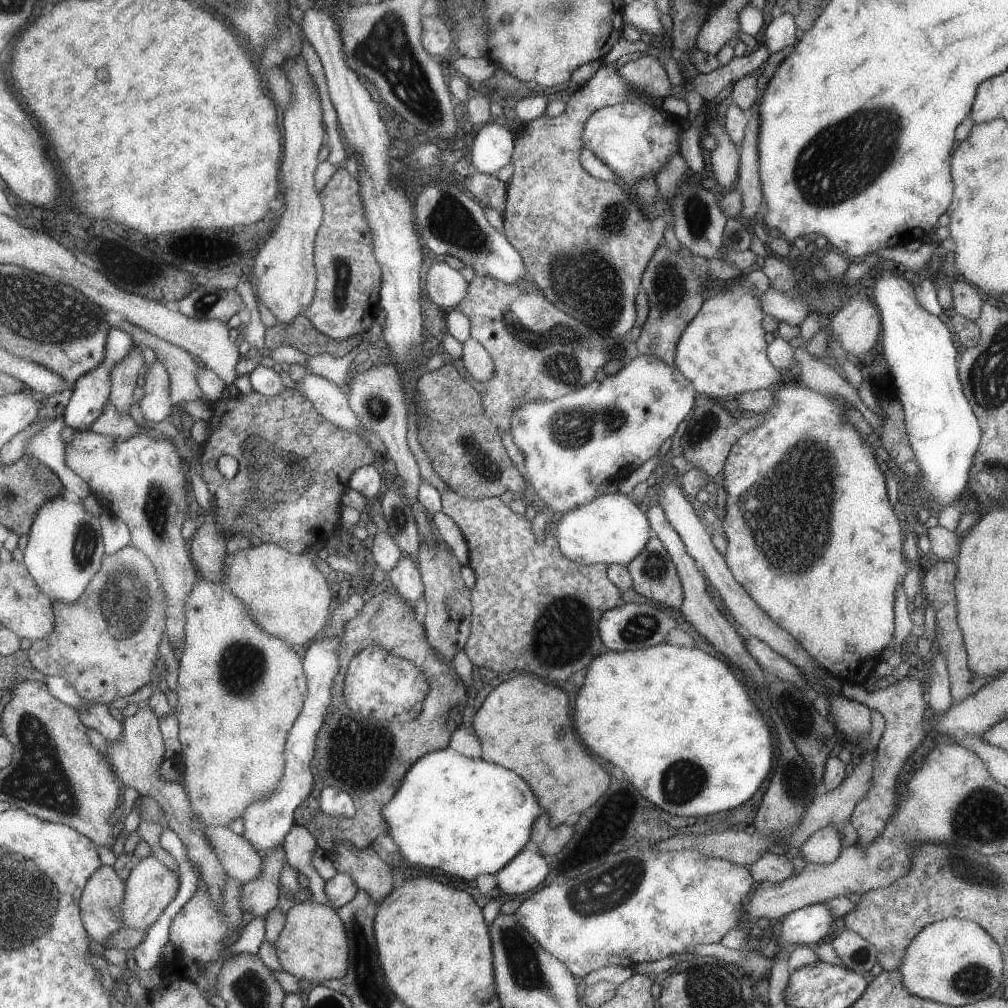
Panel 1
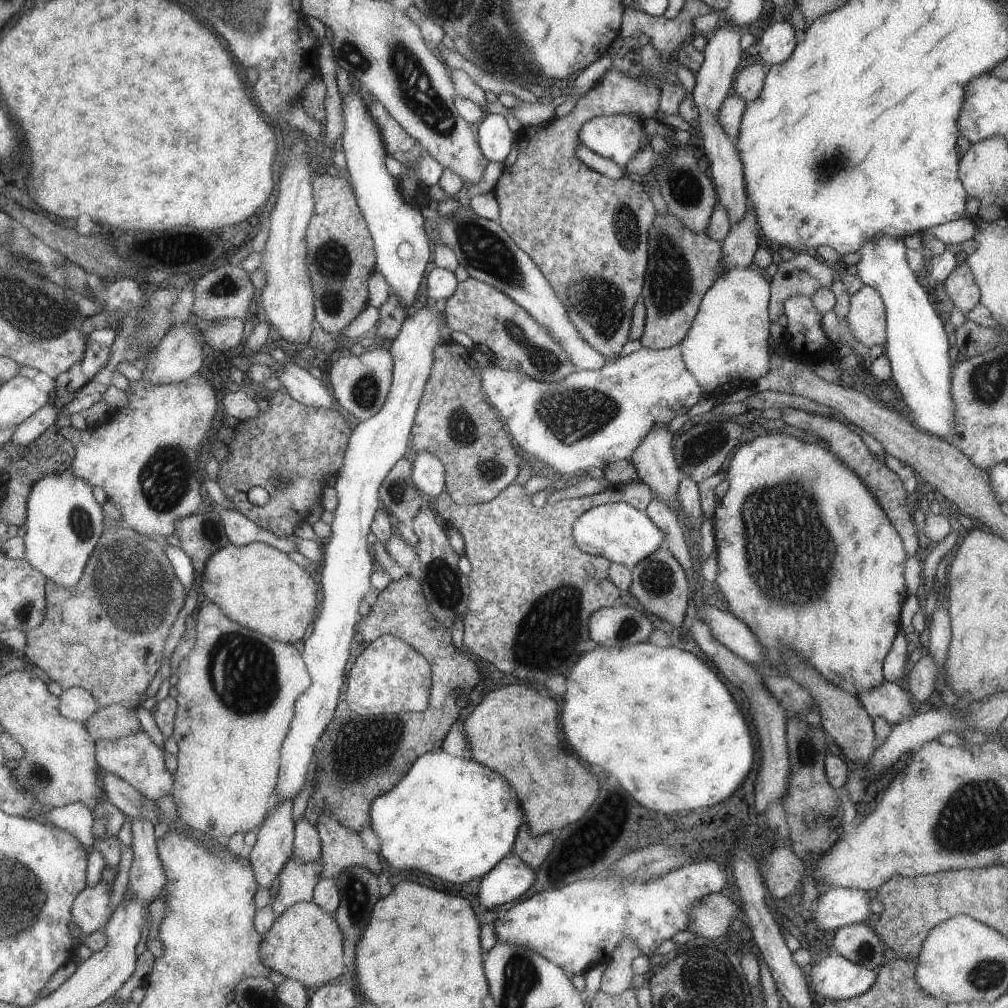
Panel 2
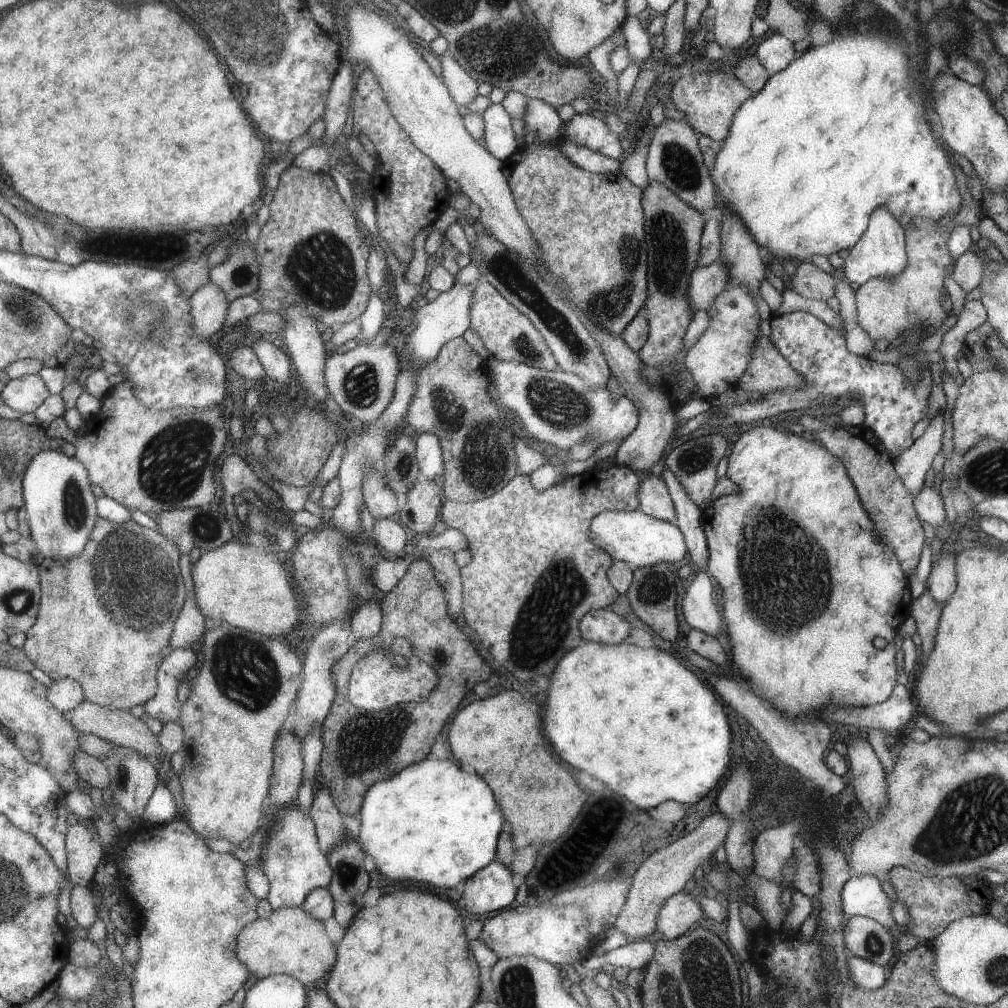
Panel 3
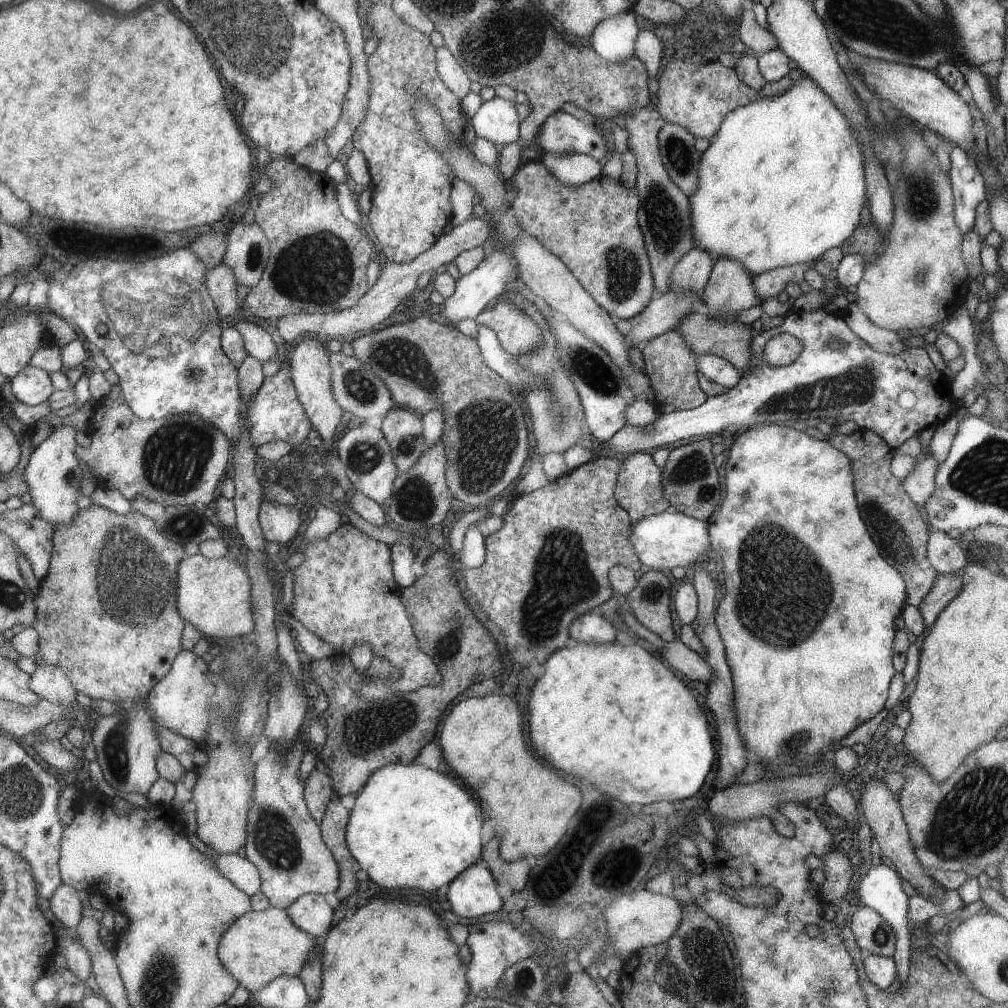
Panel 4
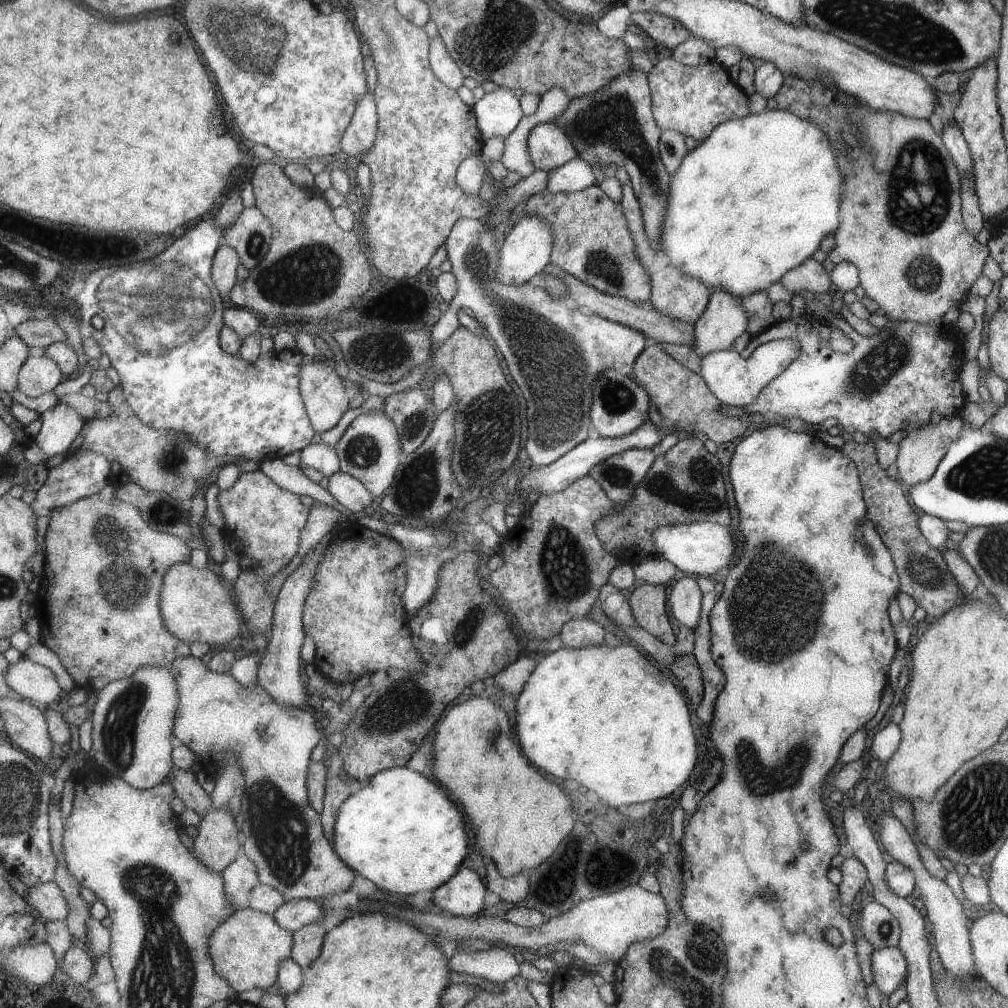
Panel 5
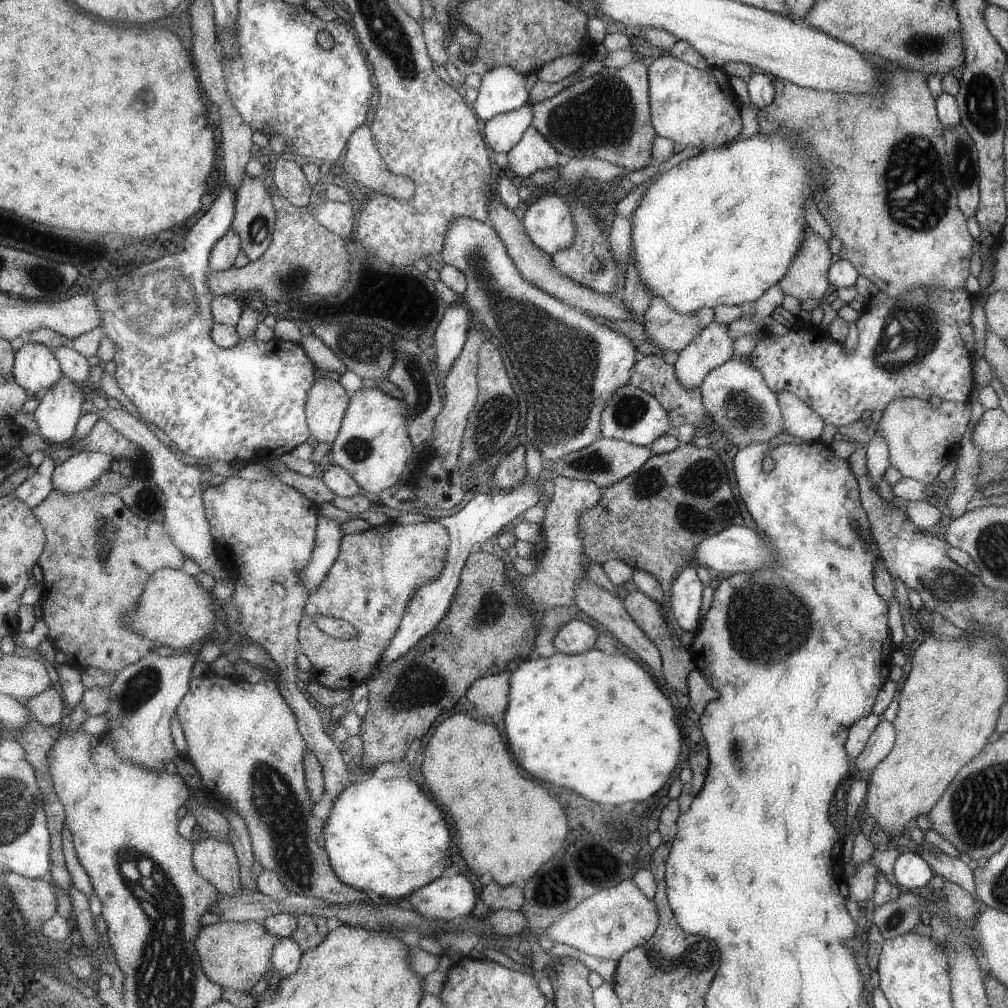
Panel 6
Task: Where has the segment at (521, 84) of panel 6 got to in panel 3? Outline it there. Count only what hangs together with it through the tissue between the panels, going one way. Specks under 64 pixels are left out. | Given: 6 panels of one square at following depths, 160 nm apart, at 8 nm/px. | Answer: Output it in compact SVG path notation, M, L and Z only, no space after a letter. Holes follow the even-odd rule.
M491 103L480 115L484 124L482 141L486 149L501 162L509 160L516 151L511 116L500 103Z

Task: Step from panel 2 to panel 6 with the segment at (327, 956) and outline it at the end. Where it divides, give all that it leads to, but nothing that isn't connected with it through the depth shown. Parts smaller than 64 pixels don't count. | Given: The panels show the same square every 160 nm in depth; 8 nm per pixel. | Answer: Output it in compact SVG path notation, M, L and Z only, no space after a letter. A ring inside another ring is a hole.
M224 921L202 926L195 934L194 945L200 958L200 966L211 982L219 984L223 989L239 990L248 994L263 976L268 975L270 954L280 941L280 937L269 934L261 922L256 921Z

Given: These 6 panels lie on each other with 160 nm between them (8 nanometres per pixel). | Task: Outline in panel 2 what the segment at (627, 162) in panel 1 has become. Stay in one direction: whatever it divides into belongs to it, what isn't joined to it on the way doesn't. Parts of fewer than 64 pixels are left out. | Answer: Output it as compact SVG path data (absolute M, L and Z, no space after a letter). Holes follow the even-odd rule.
M598 115L583 124L580 144L601 156L609 156L624 167L650 138L641 128L641 119L625 115Z

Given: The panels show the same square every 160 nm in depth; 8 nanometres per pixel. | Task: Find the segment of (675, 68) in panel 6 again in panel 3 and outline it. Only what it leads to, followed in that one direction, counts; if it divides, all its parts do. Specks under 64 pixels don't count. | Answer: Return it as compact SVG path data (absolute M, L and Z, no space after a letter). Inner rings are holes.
M712 68L701 73L683 75L669 88L669 101L683 112L684 120L700 136L708 136L711 140L725 140L729 134L730 124L739 105L753 95L742 82L730 71Z

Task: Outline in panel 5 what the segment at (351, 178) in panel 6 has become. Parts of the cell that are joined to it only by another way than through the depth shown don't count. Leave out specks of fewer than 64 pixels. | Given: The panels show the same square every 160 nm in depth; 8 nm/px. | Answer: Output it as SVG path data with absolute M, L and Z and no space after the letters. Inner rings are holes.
M367 89L367 94L363 94L363 97L359 98L358 105L354 109L354 117L351 118L350 125L347 126L345 133L343 134L343 139L341 141L340 150L343 151L347 156L357 157L361 152L365 152L371 144L373 144L373 138L375 138L375 130L377 125L376 107L374 94L369 93Z

